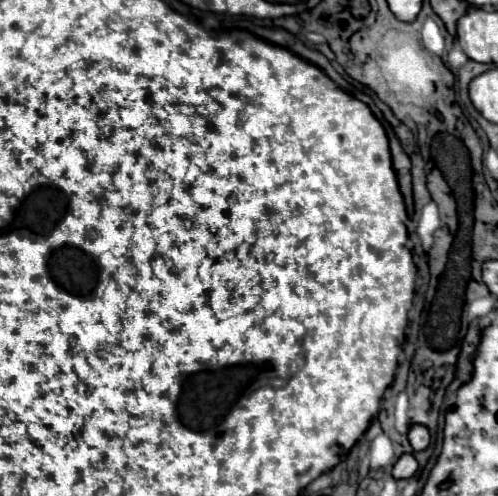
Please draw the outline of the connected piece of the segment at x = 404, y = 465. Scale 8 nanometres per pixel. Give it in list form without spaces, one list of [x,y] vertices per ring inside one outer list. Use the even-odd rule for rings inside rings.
[[[403,455],[393,467],[393,477],[395,479],[409,479],[417,473],[417,469],[419,469],[417,459],[413,455]]]

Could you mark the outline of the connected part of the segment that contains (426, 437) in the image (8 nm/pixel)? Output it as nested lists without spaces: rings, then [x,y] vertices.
[[[411,425],[409,429],[409,443],[415,451],[423,451],[431,441],[431,435],[429,435],[429,429],[425,425]]]

